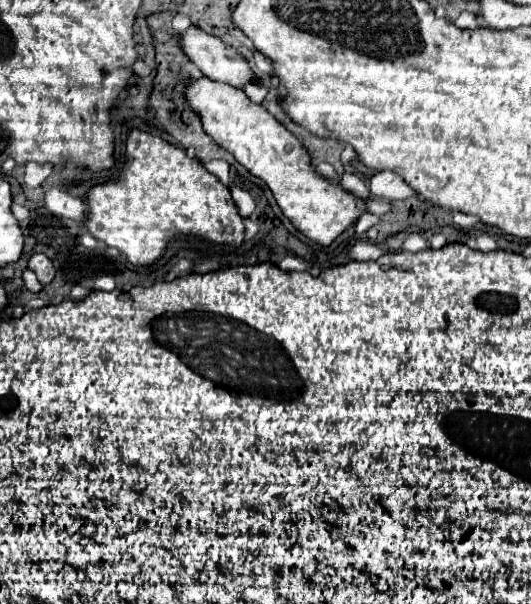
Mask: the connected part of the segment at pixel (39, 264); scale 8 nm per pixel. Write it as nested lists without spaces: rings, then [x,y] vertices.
[[[43,253],[31,255],[31,259],[29,259],[29,269],[37,275],[37,279],[39,279],[43,285],[49,283],[49,281],[53,281],[53,277],[55,277],[55,267],[53,267],[51,259],[49,259],[47,255],[43,255]]]

